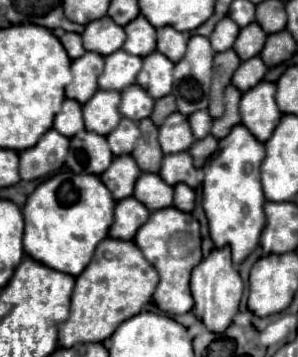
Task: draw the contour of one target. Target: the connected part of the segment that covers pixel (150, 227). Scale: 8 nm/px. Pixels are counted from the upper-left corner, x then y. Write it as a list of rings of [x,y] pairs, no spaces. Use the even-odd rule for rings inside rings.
[[[169,206],[159,212],[151,212],[149,220],[137,230],[135,244],[141,248],[145,258],[159,272],[159,286],[153,294],[155,304],[169,314],[185,314],[193,308],[193,296],[189,290],[189,276],[195,264],[203,258],[199,222],[189,212],[179,212],[179,208]]]

